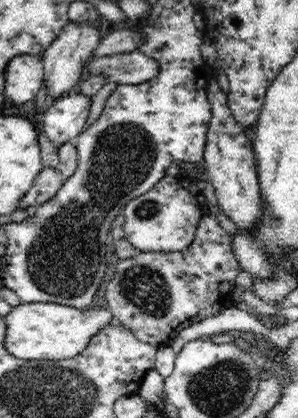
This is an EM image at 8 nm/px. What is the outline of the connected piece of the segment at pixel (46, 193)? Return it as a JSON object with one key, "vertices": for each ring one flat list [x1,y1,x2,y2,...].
{"vertices":[[45,167,35,179,27,195,17,203,17,209,26,211,27,207,39,207,49,201,64,184,66,178,58,169]]}

